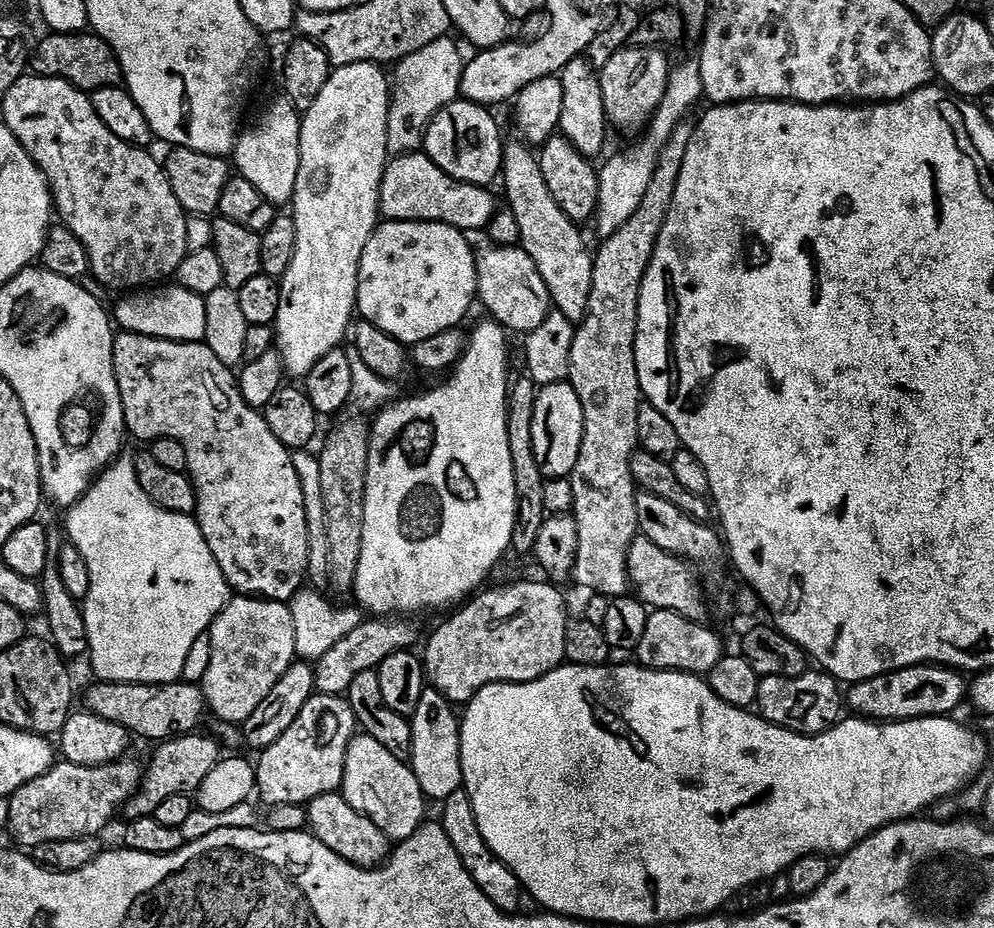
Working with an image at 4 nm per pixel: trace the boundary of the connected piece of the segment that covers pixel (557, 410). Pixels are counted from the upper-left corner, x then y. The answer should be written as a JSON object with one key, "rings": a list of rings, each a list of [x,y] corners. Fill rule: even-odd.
{"rings":[[[572,382],[543,385],[533,410],[533,452],[545,478],[571,477],[578,464],[584,434],[584,403]]]}

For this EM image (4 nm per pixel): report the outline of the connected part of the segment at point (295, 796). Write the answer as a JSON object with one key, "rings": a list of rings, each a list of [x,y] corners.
{"rings":[[[315,694],[311,696],[302,708],[302,712],[298,714],[298,718],[295,718],[294,724],[290,726],[280,738],[278,738],[278,742],[274,742],[269,748],[265,748],[259,753],[260,760],[258,759],[258,763],[256,764],[256,786],[258,789],[258,796],[261,796],[261,798],[268,803],[268,806],[275,806],[277,804],[303,804],[307,806],[312,803],[314,798],[318,798],[327,792],[337,791],[344,782],[346,758],[348,757],[348,743],[352,741],[353,736],[357,735],[357,732],[358,719],[356,711],[352,709],[352,703],[348,701],[348,699],[344,696],[326,696],[323,694]]]}

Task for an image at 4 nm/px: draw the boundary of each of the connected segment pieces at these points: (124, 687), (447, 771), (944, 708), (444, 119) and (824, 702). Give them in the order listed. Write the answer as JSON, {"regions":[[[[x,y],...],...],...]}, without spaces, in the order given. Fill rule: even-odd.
{"regions":[[[[96,682],[96,685],[88,692],[87,711],[92,712],[104,719],[110,719],[114,723],[127,728],[129,733],[145,736],[148,740],[163,742],[177,736],[187,736],[195,733],[196,728],[206,716],[206,699],[204,689],[200,684],[177,682],[175,684],[109,684],[107,682]]],[[[429,691],[426,700],[429,705],[432,703],[432,708],[421,706],[410,720],[412,725],[410,767],[416,773],[425,797],[429,801],[443,802],[450,798],[450,794],[461,791],[464,783],[460,757],[461,717],[452,701],[447,700],[441,692]]],[[[915,664],[909,668],[900,668],[896,672],[887,672],[869,680],[857,680],[847,689],[846,704],[853,708],[853,713],[867,714],[872,718],[885,721],[916,720],[919,716],[944,718],[960,703],[966,700],[966,680],[959,671],[948,666],[935,664]]],[[[457,98],[443,108],[428,126],[423,151],[446,174],[456,180],[492,186],[497,183],[504,167],[505,137],[500,137],[500,128],[489,109],[471,100]]],[[[809,670],[801,676],[765,676],[760,680],[760,689],[757,692],[758,712],[764,719],[776,724],[780,728],[788,728],[791,732],[802,732],[806,736],[819,736],[829,728],[835,728],[841,719],[842,688],[836,677],[829,676],[824,670]]]]}

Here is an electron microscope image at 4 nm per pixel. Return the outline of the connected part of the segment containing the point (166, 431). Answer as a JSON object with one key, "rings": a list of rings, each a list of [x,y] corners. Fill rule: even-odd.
{"rings":[[[121,331],[114,342],[114,370],[124,403],[127,431],[145,442],[164,436],[182,442],[188,455],[186,471],[196,486],[194,519],[222,566],[229,585],[240,594],[291,601],[305,587],[304,575],[312,556],[304,484],[292,461],[293,453],[278,440],[263,415],[244,400],[233,369],[223,364],[208,349],[207,343],[163,340]]]}

